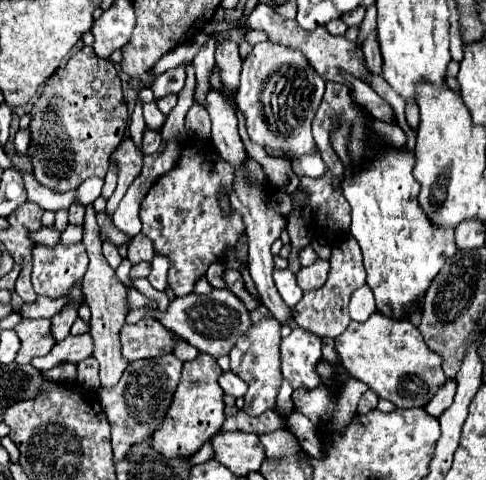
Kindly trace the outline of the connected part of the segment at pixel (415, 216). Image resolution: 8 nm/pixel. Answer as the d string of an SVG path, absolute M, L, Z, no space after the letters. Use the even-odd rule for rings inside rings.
M409 150L381 152L377 154L361 172L353 176L347 172L341 190L351 204L351 236L359 242L363 252L363 262L367 270L367 286L373 290L377 300L377 310L389 318L411 318L421 310L423 296L431 286L431 280L439 274L443 264L455 256L457 246L453 230L441 230L429 224L425 212L417 202L419 182L413 178L415 156Z

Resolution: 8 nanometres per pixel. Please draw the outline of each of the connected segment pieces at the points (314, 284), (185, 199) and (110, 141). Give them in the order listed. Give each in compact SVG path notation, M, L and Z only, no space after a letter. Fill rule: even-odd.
M317 260L313 266L301 268L301 272L297 272L297 284L303 292L307 290L315 290L321 288L327 280L327 260Z
M197 142L195 146L185 146L177 166L161 176L141 202L139 218L143 222L141 234L151 238L155 252L165 254L171 260L169 284L177 296L187 296L193 292L193 284L201 278L209 264L223 258L223 254L235 246L239 234L245 230L239 212L225 216L217 202L217 190L223 186L231 190L233 168L215 154L211 144Z
M83 46L59 68L41 88L41 96L31 108L29 158L39 184L67 192L91 176L105 178L109 156L125 136L129 110L115 66L99 58L91 46Z

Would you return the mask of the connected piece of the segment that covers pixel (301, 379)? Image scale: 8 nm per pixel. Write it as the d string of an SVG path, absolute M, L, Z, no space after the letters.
M295 328L281 342L281 370L293 388L317 388L321 376L317 364L321 362L321 338L303 328Z

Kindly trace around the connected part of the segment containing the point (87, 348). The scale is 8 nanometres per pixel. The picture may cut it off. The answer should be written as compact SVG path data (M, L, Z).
M69 334L65 340L57 342L47 356L35 358L31 364L37 370L51 370L57 364L65 364L65 362L77 364L79 360L85 360L91 354L93 354L93 340L89 334L81 334L81 336Z

